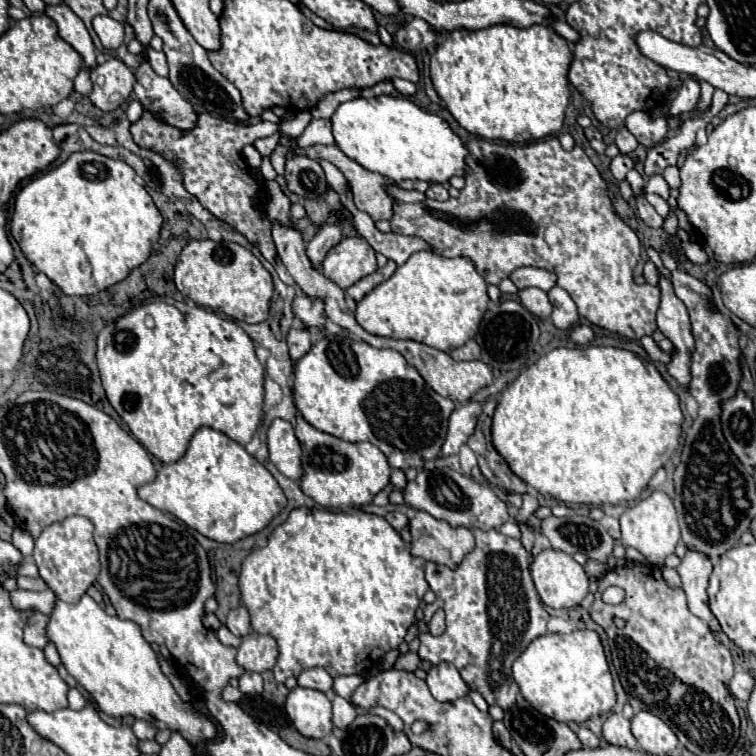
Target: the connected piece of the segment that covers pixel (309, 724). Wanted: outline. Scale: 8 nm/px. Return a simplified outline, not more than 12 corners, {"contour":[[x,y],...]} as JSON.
{"contour":[[296,687],[286,713],[304,737],[322,739],[334,725],[330,699]]}

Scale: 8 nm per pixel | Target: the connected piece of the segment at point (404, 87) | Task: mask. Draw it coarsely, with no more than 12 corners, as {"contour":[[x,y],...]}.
{"contour":[[394,79],[392,85],[398,93],[412,97],[416,85],[410,81]]}

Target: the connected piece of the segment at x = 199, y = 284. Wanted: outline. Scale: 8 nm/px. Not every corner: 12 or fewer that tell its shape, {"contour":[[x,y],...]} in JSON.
{"contour":[[190,241],[174,271],[196,305],[266,321],[270,273],[238,243]]}

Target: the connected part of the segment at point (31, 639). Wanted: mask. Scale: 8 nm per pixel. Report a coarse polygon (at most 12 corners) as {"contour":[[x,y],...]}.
{"contour":[[34,613],[24,627],[24,643],[44,647],[48,637],[44,625],[48,615]]}

